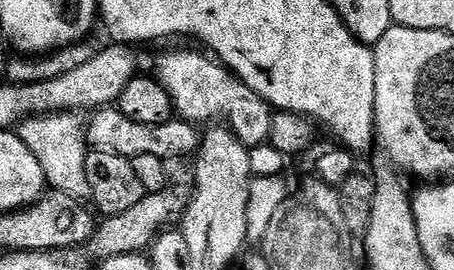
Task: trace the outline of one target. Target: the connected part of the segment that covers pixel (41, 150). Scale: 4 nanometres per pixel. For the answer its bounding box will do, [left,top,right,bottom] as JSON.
[19,111,90,201]

